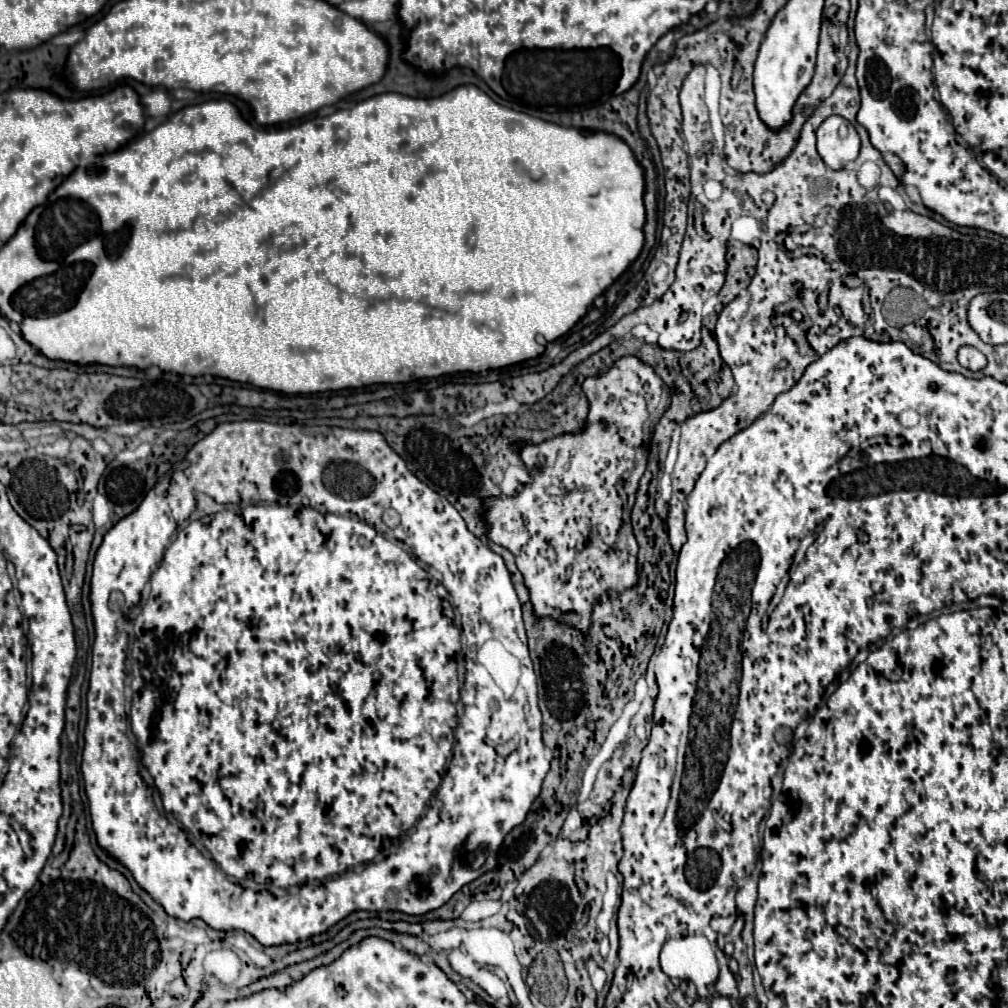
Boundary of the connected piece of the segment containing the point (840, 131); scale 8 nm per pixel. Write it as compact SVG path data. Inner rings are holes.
M828 117L818 129L818 153L822 161L838 171L858 157L860 137L850 121L842 117Z

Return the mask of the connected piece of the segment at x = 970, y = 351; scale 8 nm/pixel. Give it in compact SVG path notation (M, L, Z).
M962 347L958 351L958 361L962 367L966 367L970 371L982 371L986 367L986 357L974 347Z

